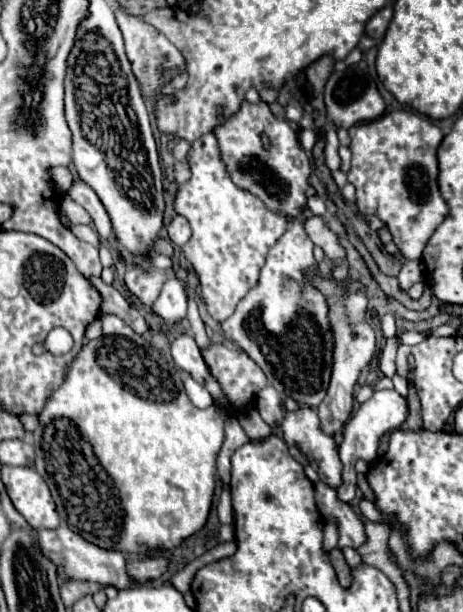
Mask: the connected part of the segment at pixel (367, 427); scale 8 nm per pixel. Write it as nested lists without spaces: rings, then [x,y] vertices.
[[[391,388],[391,390],[377,390],[367,402],[363,402],[359,406],[359,410],[345,424],[345,430],[343,430],[345,440],[339,448],[339,456],[341,456],[341,464],[343,464],[343,484],[337,488],[337,494],[343,502],[351,502],[355,498],[357,484],[355,484],[355,472],[351,472],[353,464],[359,458],[363,458],[365,462],[371,462],[373,458],[377,458],[379,438],[387,432],[393,432],[393,430],[401,428],[405,418],[407,418],[407,400]]]

